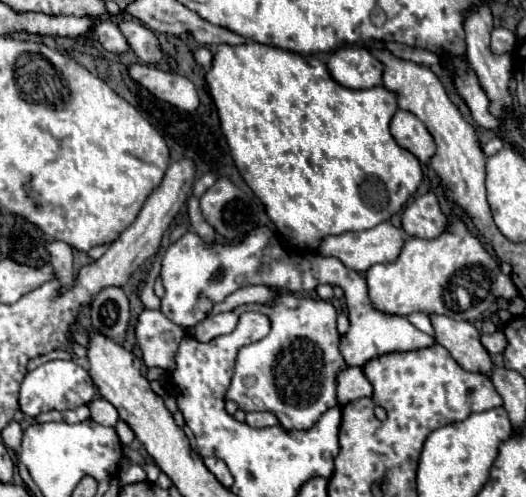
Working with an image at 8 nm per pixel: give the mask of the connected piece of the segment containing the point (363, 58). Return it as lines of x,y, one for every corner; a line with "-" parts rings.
343,47
329,57
327,67
335,81
349,89
369,89
381,85
383,65
367,49

